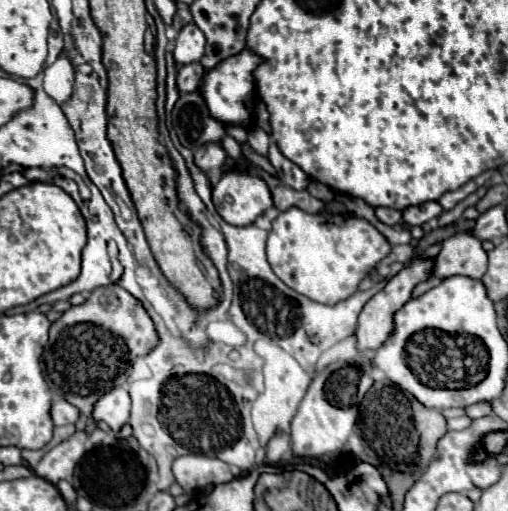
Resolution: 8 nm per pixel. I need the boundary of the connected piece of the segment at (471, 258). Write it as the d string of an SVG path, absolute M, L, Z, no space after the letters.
M455 233L453 237L443 241L433 275L441 279L451 275L467 275L473 279L481 279L485 271L487 253L481 247L481 241L471 233Z

